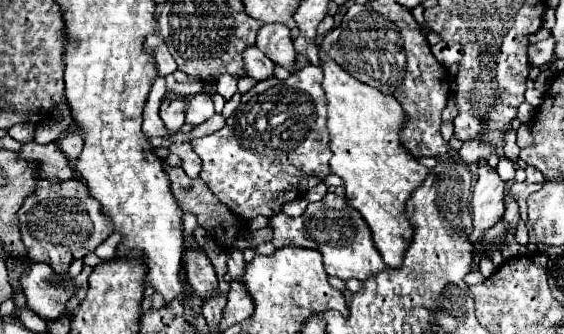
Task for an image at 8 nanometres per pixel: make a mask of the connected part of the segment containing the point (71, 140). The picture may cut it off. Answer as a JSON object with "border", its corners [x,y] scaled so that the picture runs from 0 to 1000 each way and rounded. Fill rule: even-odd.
{"border":[[[117,392],[113,410],[103,422],[103,440],[117,458],[117,470],[124,482],[138,476],[138,464],[145,452],[145,410],[142,410],[142,398],[138,392]]]}

